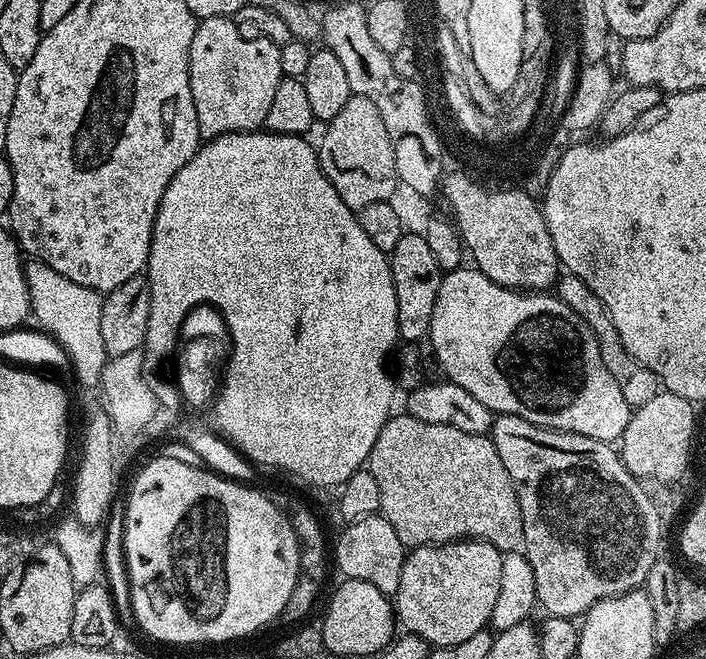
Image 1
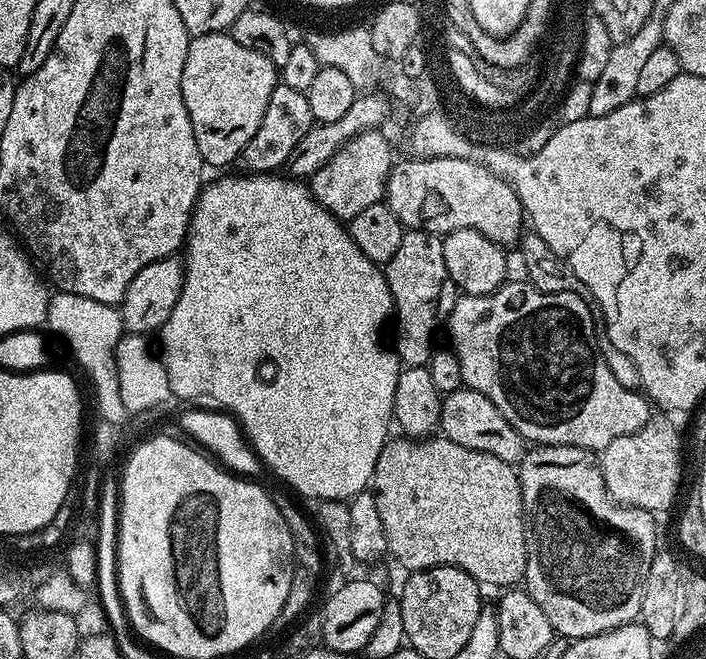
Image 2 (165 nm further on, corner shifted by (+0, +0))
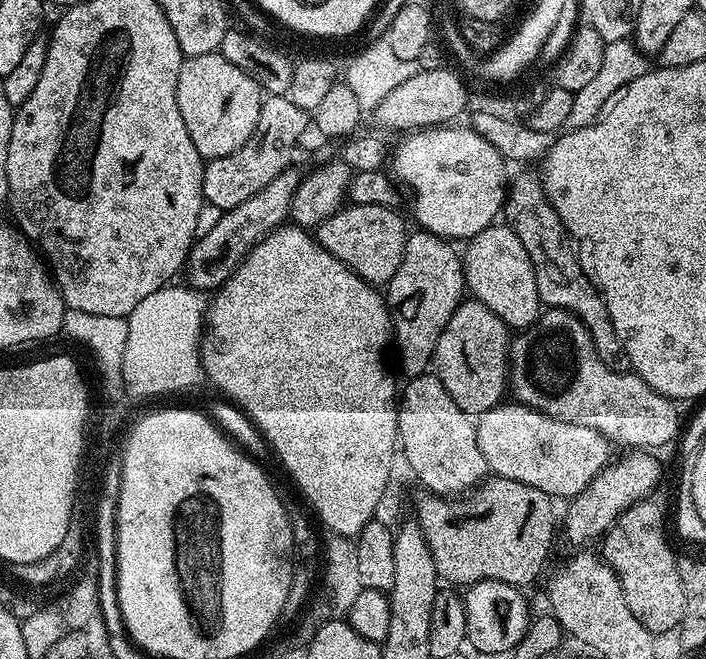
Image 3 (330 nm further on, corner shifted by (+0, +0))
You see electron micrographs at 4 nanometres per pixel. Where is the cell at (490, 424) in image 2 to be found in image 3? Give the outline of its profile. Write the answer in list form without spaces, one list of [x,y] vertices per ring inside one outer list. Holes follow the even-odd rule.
[[[501,402],[479,413],[475,426],[478,450],[492,476],[526,482],[553,498],[571,498],[586,490],[614,456],[613,445],[598,430],[555,420],[525,404]]]

